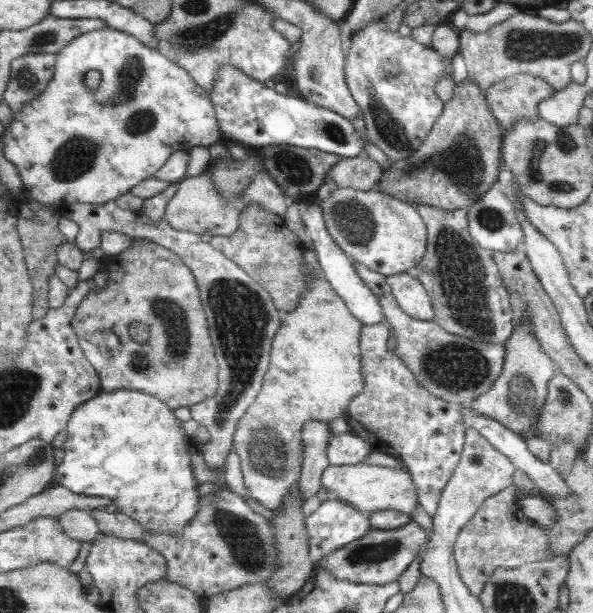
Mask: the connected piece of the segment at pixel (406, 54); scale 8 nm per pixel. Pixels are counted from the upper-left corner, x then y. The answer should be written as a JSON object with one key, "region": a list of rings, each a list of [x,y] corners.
{"region":[[[376,19],[375,21],[370,22],[369,25],[366,25],[361,31],[358,31],[355,35],[351,36],[350,48],[348,48],[348,53],[346,55],[345,62],[345,81],[348,85],[351,95],[354,97],[354,100],[359,104],[361,111],[363,112],[363,119],[365,122],[365,127],[367,130],[367,135],[369,140],[371,140],[378,148],[381,148],[389,158],[393,160],[405,159],[407,156],[410,156],[421,144],[422,141],[429,135],[433,124],[437,121],[437,118],[442,114],[444,103],[438,95],[435,93],[434,87],[436,83],[449,72],[453,75],[452,70],[452,58],[450,60],[443,59],[438,52],[436,52],[432,47],[426,48],[423,44],[416,42],[412,37],[407,36],[403,37],[398,33],[398,31],[390,30],[385,23],[384,19]]]}

